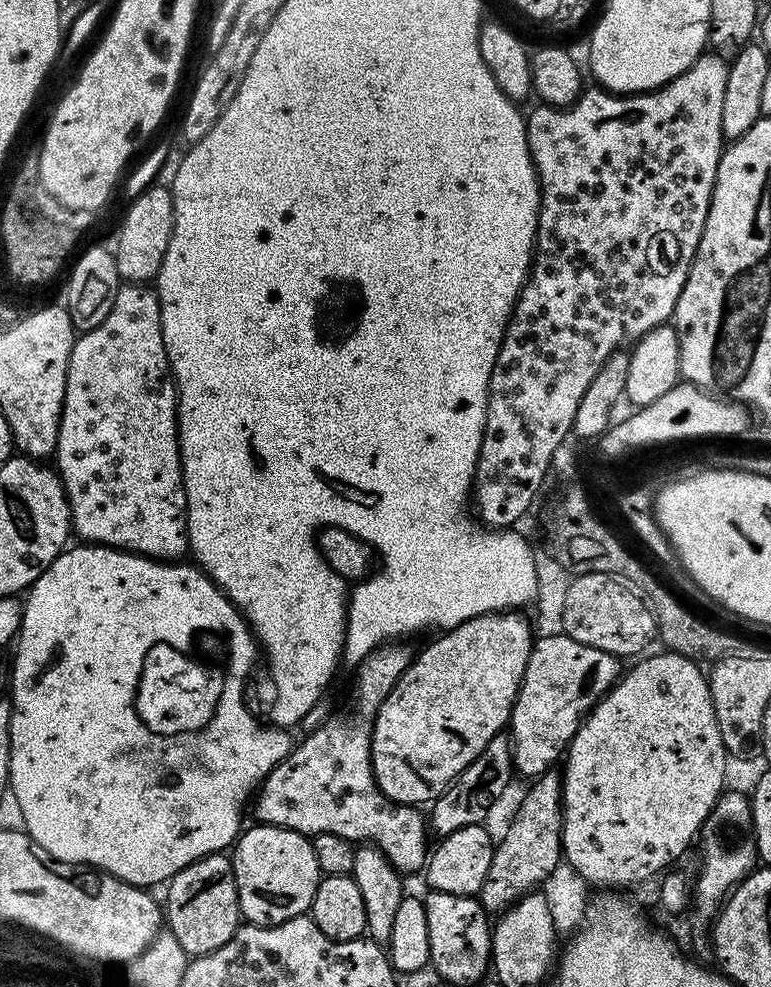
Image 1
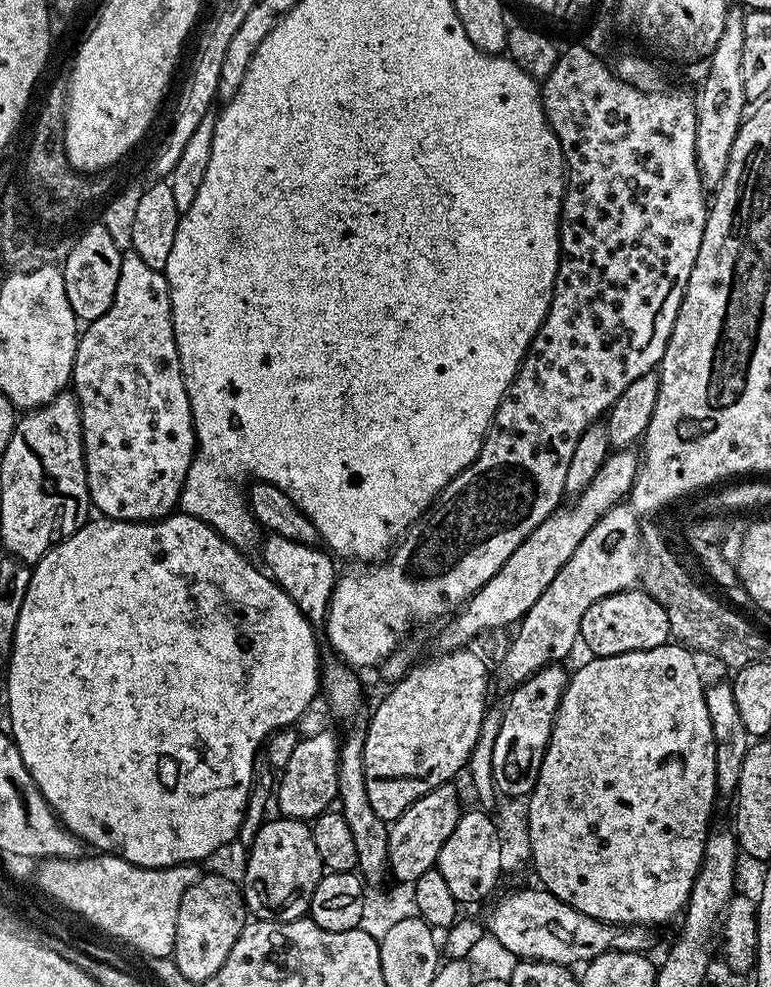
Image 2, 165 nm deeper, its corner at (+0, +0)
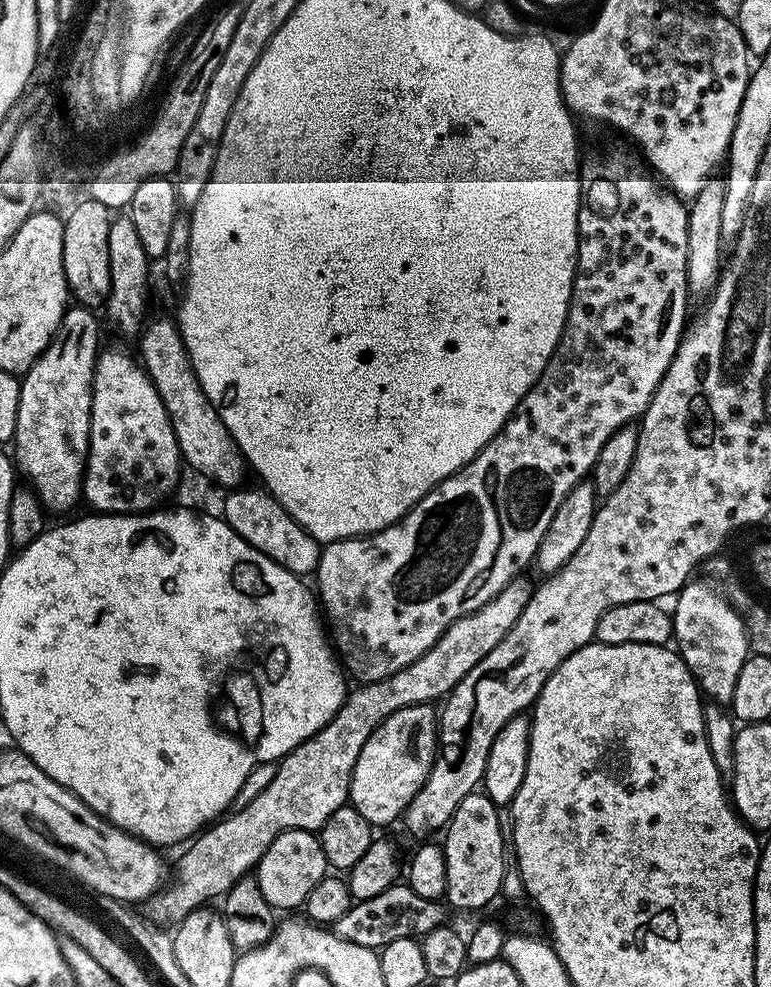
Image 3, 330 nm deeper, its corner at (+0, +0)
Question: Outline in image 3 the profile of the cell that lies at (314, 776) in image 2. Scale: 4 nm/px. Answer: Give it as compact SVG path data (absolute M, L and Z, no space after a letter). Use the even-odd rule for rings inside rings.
M524 578L510 581L493 600L486 602L486 606L453 622L442 634L442 638L438 638L438 642L434 642L434 646L430 646L430 650L422 654L422 658L410 662L410 666L398 670L393 676L375 682L361 683L356 686L360 688L354 689L353 692L351 689L345 695L344 705L338 710L338 714L334 714L332 721L322 726L318 734L299 744L294 751L289 752L276 764L274 782L270 782L270 786L266 786L266 790L262 790L262 794L258 794L258 798L254 798L250 806L236 808L231 814L215 821L183 849L185 852L181 854L180 861L176 864L176 877L173 878L172 885L170 880L167 886L161 887L147 901L147 904L149 903L146 909L147 915L156 922L165 922L164 920L179 922L193 909L212 902L208 900L214 899L215 896L225 897L236 882L243 876L249 875L260 863L262 854L266 854L270 842L274 842L279 832L295 828L307 832L316 832L320 829L326 818L334 814L334 810L343 808L349 803L348 787L352 781L354 762L358 762L358 754L362 754L362 746L366 746L366 738L370 738L370 734L374 734L374 730L382 721L390 718L390 714L406 706L443 701L448 693L454 690L454 686L458 686L458 682L462 682L462 678L466 678L466 674L470 674L470 670L474 670L474 666L478 666L478 662L482 662L482 658L486 658L486 654L490 654L490 650L494 650L494 646L498 646L498 642L506 638L506 634L510 634L514 622L518 622L522 610L526 610L526 602L530 602L533 591L533 585L531 583L528 585Z

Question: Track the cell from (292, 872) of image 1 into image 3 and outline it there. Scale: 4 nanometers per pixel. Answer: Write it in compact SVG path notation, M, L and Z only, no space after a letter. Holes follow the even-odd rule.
M286 830L279 832L274 838L274 842L270 842L270 846L266 850L266 854L262 854L260 863L254 869L254 877L266 902L275 910L281 908L296 908L307 905L310 890L314 890L314 886L318 886L318 882L323 880L329 871L328 859L320 845L320 838L316 832L307 832L306 830Z

